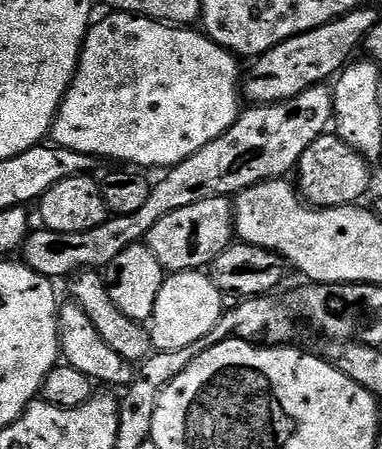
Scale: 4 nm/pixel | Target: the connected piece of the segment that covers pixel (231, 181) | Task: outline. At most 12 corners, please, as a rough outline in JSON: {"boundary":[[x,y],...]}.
{"boundary":[[312,87],[253,105],[168,168],[136,213],[34,230],[23,262],[54,281],[111,265],[175,209],[285,179],[333,123]]}

